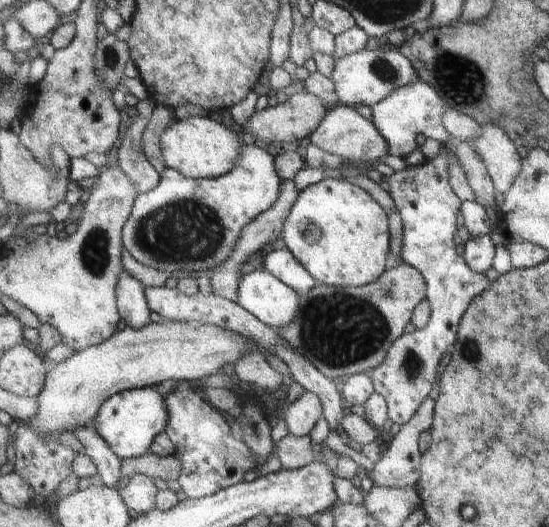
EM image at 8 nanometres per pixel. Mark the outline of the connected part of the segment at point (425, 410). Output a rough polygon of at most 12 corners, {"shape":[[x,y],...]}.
{"shape":[[427,397],[400,426],[366,482],[418,486],[420,438],[433,428],[437,398]]}

